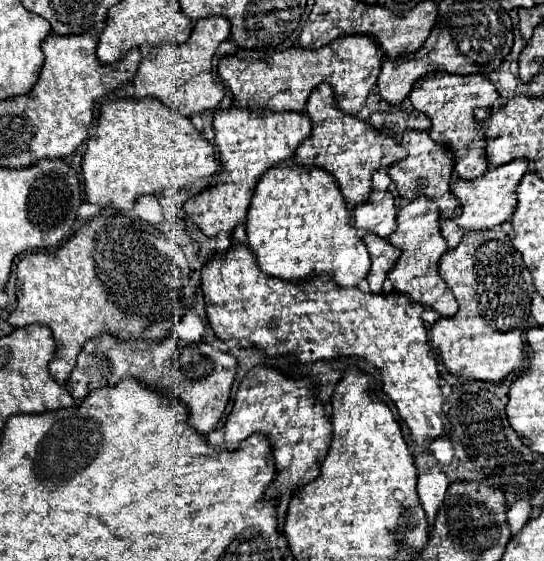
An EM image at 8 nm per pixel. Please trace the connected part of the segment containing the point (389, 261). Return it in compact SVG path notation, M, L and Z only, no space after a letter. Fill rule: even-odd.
M366 232L364 244L366 244L366 248L372 256L372 266L370 266L370 272L368 272L366 280L368 280L372 292L382 292L382 284L386 280L386 274L398 262L402 250L392 246L388 240L376 236L374 232Z

